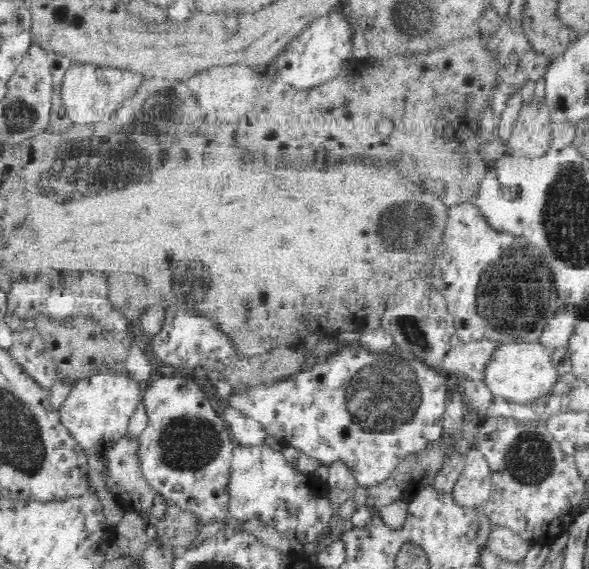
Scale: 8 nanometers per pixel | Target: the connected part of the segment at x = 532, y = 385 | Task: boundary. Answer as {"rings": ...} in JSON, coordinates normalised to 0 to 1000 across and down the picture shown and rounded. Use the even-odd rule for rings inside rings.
{"rings":[[[849,603],[825,636],[822,673],[840,698],[876,710],[895,710],[930,692],[946,671],[947,654],[937,640],[937,617],[917,603]]]}

